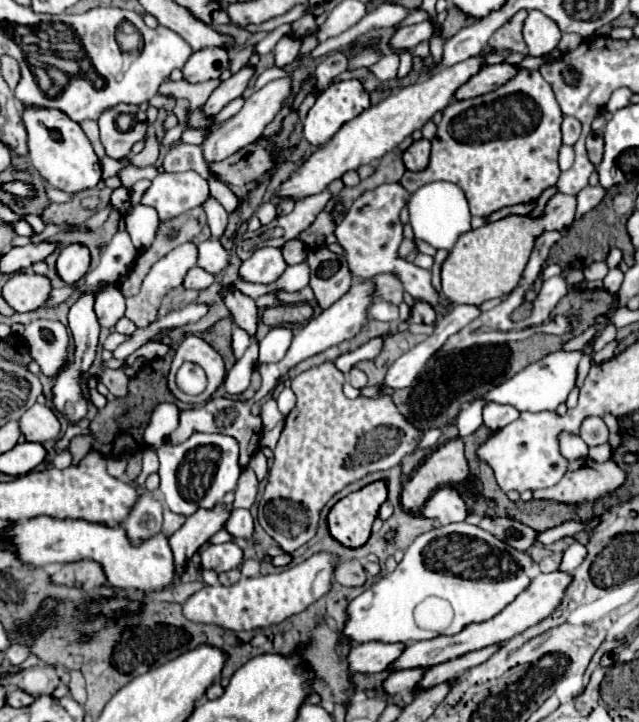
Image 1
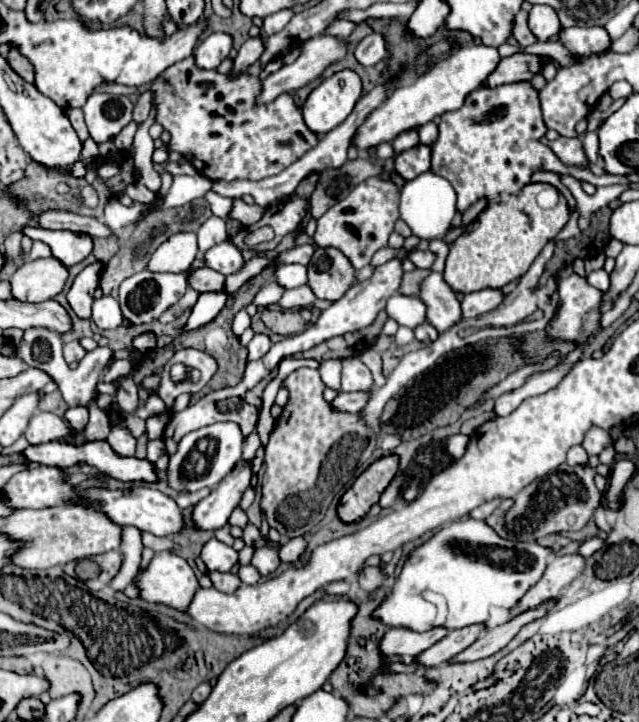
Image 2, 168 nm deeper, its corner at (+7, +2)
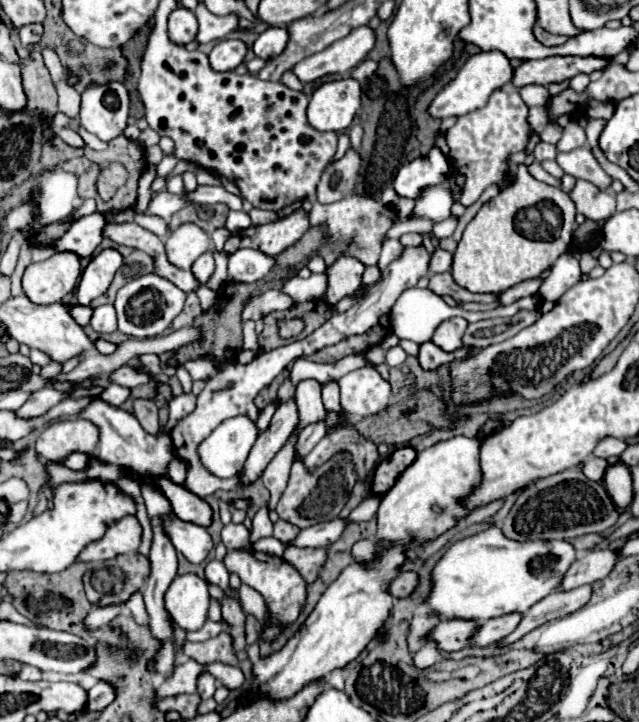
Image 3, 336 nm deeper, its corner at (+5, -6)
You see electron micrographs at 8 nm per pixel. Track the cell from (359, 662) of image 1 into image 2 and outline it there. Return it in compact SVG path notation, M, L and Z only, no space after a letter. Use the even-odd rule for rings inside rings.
M388 628L380 640L380 654L384 658L400 656L400 658L414 658L434 642L446 636L446 628L432 628L428 632L412 632L408 628Z

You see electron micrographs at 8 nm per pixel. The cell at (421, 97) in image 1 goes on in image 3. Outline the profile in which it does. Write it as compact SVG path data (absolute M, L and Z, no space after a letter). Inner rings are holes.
M478 52L466 60L466 64L460 68L458 76L434 98L428 112L434 118L448 118L448 116L464 116L476 108L482 108L490 94L504 88L508 82L512 82L512 66L510 60L502 52Z

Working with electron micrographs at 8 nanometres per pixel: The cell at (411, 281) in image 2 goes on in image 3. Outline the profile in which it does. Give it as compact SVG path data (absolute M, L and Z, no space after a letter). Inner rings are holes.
M442 272L442 274L432 274L430 276L430 290L434 290L438 296L452 296L454 300L460 302L480 302L480 300L488 300L488 304L496 302L496 296L500 294L474 294L468 292L466 288L460 288L454 280L450 272Z

